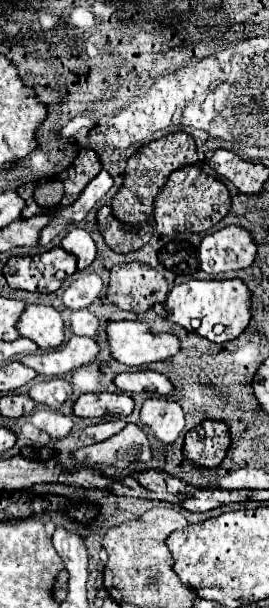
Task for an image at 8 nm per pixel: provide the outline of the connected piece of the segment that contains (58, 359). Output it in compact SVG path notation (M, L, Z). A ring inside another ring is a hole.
M72 337L64 347L48 353L26 355L20 359L26 367L32 367L40 375L60 377L68 371L74 371L90 361L94 361L98 353L98 343L92 337Z

